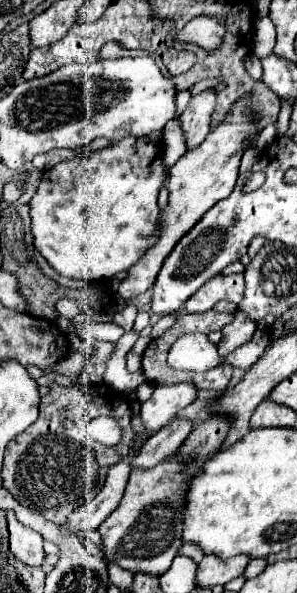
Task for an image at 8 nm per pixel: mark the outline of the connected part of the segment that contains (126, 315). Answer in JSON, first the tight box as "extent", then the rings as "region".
{"extent":[113,304,137,332],"region":[[[127,304],[121,312],[117,312],[113,316],[113,322],[119,324],[121,328],[125,328],[127,332],[133,328],[133,322],[135,322],[135,316],[137,316],[137,308],[133,304]]]}

